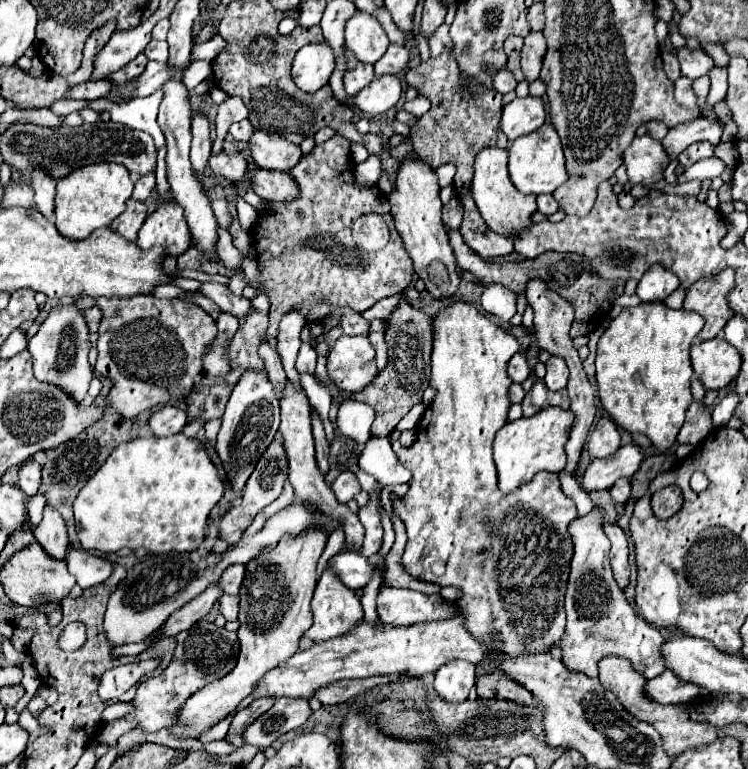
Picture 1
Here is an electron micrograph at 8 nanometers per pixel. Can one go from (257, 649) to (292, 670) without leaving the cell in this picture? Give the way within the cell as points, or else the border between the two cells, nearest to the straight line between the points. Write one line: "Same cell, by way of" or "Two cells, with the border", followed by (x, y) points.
Two cells, with the border (258, 682), (261, 680), (261, 677), (265, 676), (265, 673), (277, 668), (277, 665), (285, 664), (285, 661), (288, 661), (299, 650)

